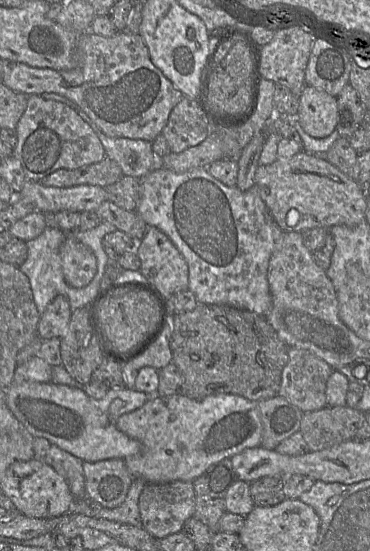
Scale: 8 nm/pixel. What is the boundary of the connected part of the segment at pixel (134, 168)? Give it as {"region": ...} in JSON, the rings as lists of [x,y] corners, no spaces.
{"region":[[[83,111],[79,116],[92,128],[100,139],[106,156],[121,167],[125,176],[142,180],[158,166],[158,158],[153,152],[152,142],[141,139],[112,138],[105,135]]]}

